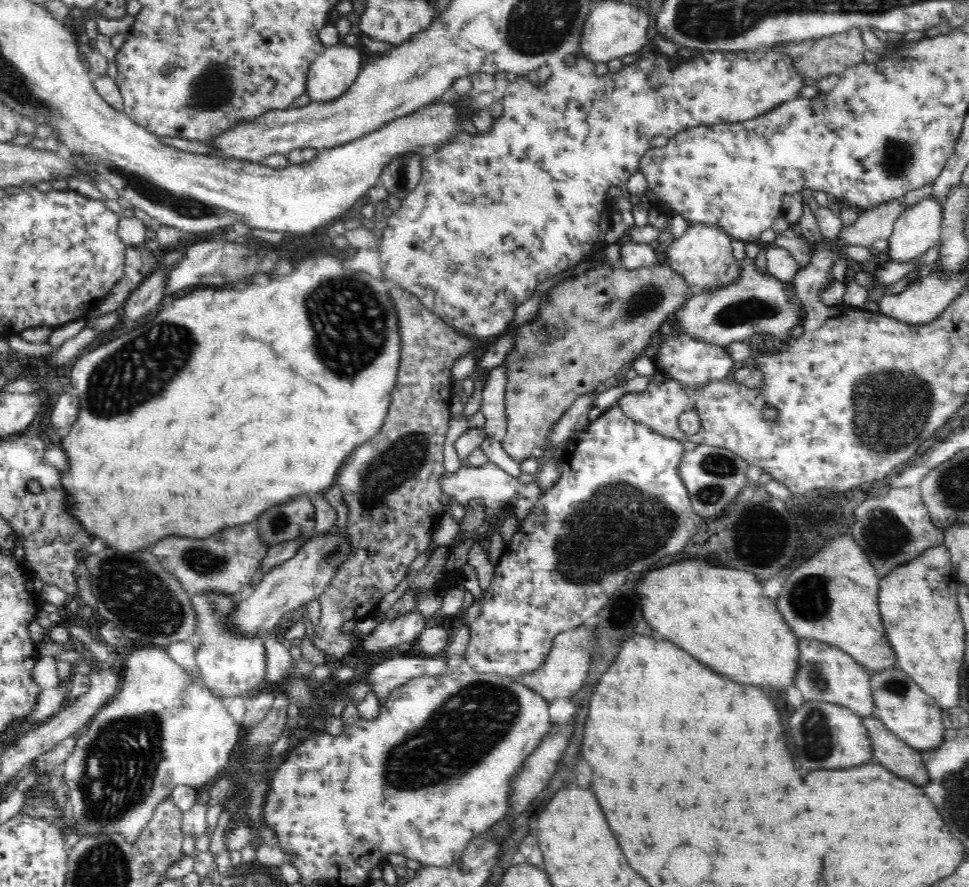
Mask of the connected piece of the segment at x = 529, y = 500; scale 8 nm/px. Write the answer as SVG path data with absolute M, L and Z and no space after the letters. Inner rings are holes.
M488 463L484 469L473 469L470 466L461 465L455 473L444 472L438 483L442 487L442 494L451 496L456 499L458 504L464 506L468 500L479 498L485 508L486 517L489 517L488 534L496 531L498 522L505 518L508 512L508 506L514 505L516 520L523 521L534 507L537 500L544 494L544 487L534 482L522 483L517 477L510 476L508 472L502 470L502 467ZM500 520L500 521L498 521Z

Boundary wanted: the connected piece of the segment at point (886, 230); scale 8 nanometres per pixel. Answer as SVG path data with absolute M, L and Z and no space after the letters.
M902 199L864 210L851 227L844 227L836 241L841 245L868 247L876 240L889 240L894 222L904 214Z

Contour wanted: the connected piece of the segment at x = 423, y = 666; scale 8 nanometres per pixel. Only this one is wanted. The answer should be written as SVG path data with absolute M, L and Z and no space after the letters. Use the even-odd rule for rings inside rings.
M443 654L429 658L403 655L398 658L386 658L384 662L374 665L362 682L368 683L370 690L385 700L394 688L412 680L413 677L426 676L426 674L438 676L450 672L446 660Z

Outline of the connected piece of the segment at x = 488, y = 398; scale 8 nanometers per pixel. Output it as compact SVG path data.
M506 365L495 366L489 372L487 383L484 384L482 392L482 404L480 414L484 417L482 429L489 434L490 438L502 442L506 436L506 403L505 393L508 384Z

